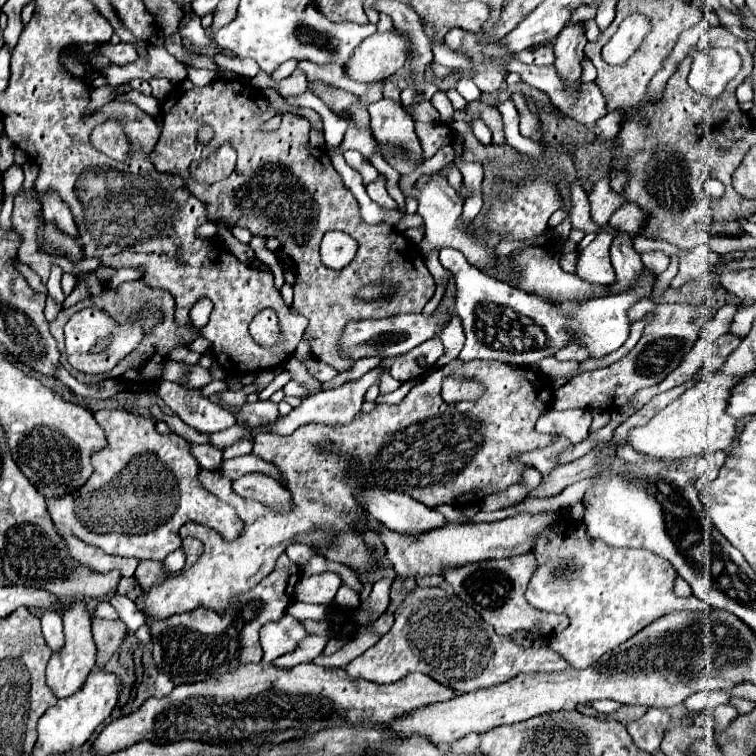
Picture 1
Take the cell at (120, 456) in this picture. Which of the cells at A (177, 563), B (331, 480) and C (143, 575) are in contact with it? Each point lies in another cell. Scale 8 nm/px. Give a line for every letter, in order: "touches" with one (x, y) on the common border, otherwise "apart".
A: touches (171, 552)
B: touches (210, 527)
C: touches (150, 560)

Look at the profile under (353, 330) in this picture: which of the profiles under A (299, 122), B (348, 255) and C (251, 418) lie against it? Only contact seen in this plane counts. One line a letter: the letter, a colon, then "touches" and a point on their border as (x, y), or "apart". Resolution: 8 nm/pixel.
A: touches (367, 319)
B: apart
C: apart

